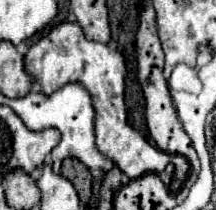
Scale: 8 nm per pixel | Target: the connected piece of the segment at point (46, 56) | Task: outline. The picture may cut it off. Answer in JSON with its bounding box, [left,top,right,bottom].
[25,23,189,191]

